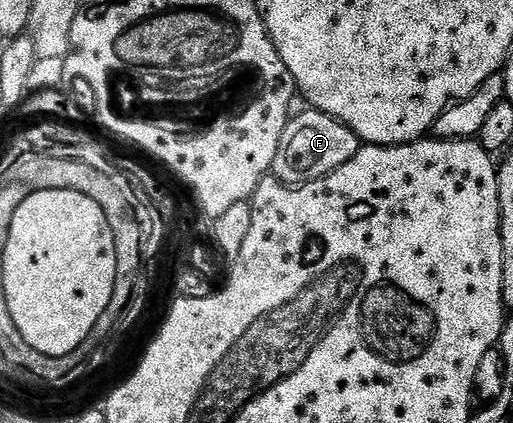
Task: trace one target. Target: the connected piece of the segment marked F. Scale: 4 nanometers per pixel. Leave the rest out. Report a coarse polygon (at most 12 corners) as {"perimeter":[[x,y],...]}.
{"perimeter":[[309,108],[288,119],[271,173],[304,186],[342,168],[360,137]]}

